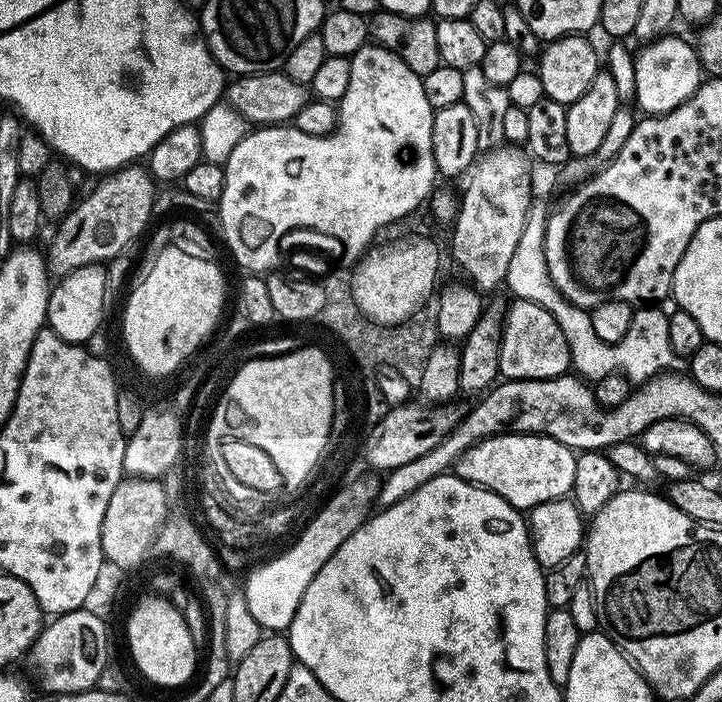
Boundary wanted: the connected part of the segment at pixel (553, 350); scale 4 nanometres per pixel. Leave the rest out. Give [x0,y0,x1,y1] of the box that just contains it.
[500,300,572,380]

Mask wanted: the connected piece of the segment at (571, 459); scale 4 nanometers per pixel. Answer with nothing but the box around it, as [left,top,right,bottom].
[454,432,577,510]

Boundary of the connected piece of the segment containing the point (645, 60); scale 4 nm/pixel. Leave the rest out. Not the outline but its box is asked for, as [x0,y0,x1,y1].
[635,34,702,116]

